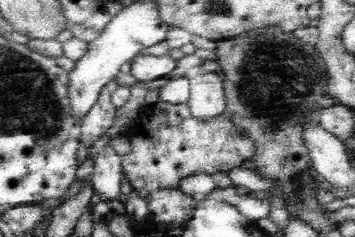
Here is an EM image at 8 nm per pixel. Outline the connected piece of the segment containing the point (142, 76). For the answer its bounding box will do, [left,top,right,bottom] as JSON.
[131,53,177,82]

